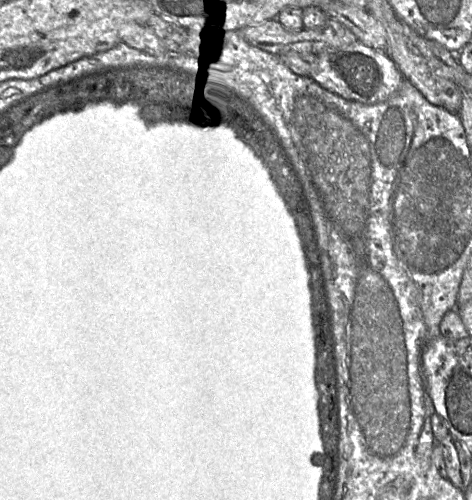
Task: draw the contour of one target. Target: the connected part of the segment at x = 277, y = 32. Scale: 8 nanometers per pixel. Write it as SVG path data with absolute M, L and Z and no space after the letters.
M328 18L320 27L313 29L302 28L300 31L291 31L280 24L278 20L270 19L256 25L246 26L236 33L251 45L278 56L290 51L317 55L327 49L340 48L357 41L354 33L331 18Z

